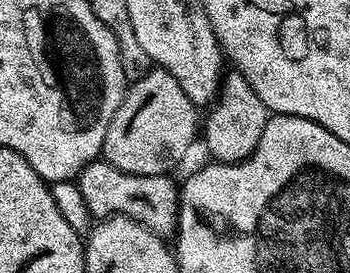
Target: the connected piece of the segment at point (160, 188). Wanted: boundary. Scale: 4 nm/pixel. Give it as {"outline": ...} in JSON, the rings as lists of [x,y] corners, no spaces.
{"outline":[[[105,159],[88,163],[78,173],[76,184],[91,218],[101,219],[111,215],[131,217],[136,223],[148,227],[157,237],[170,239],[178,228],[178,191],[170,175],[132,175],[112,167]]]}

